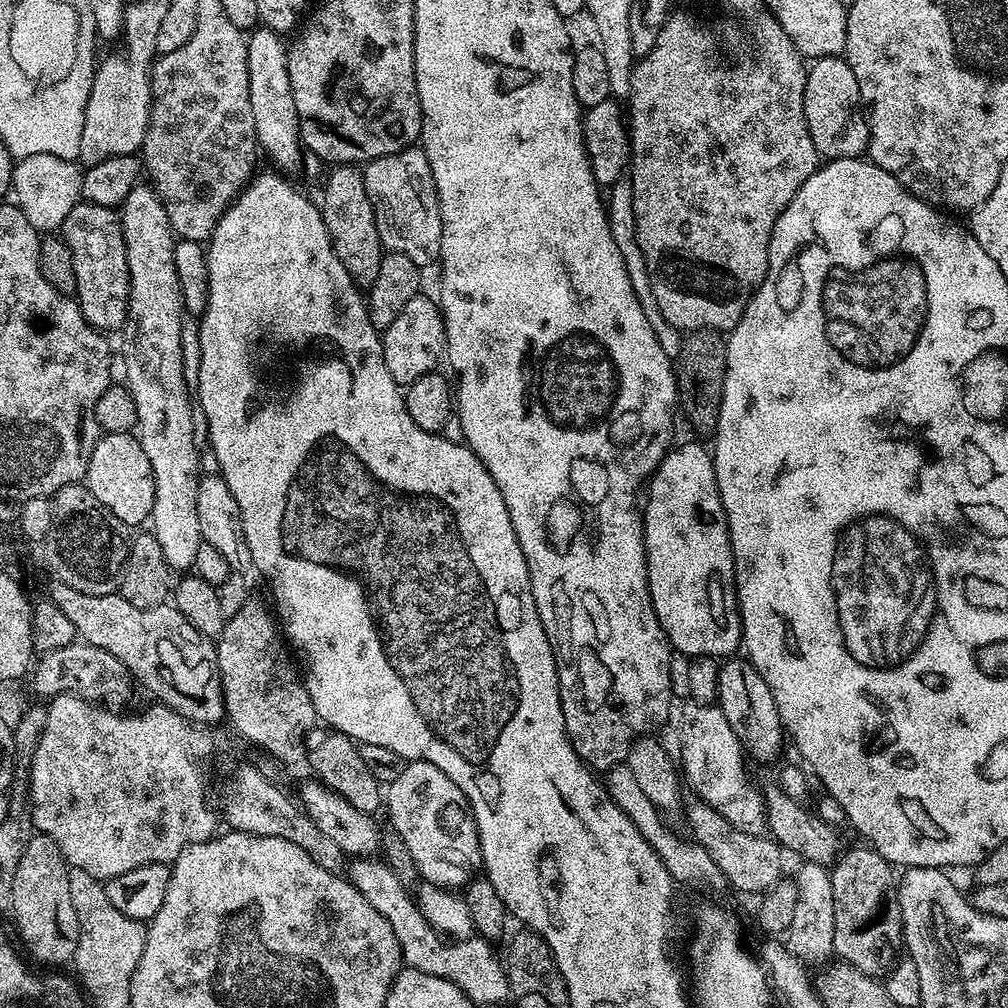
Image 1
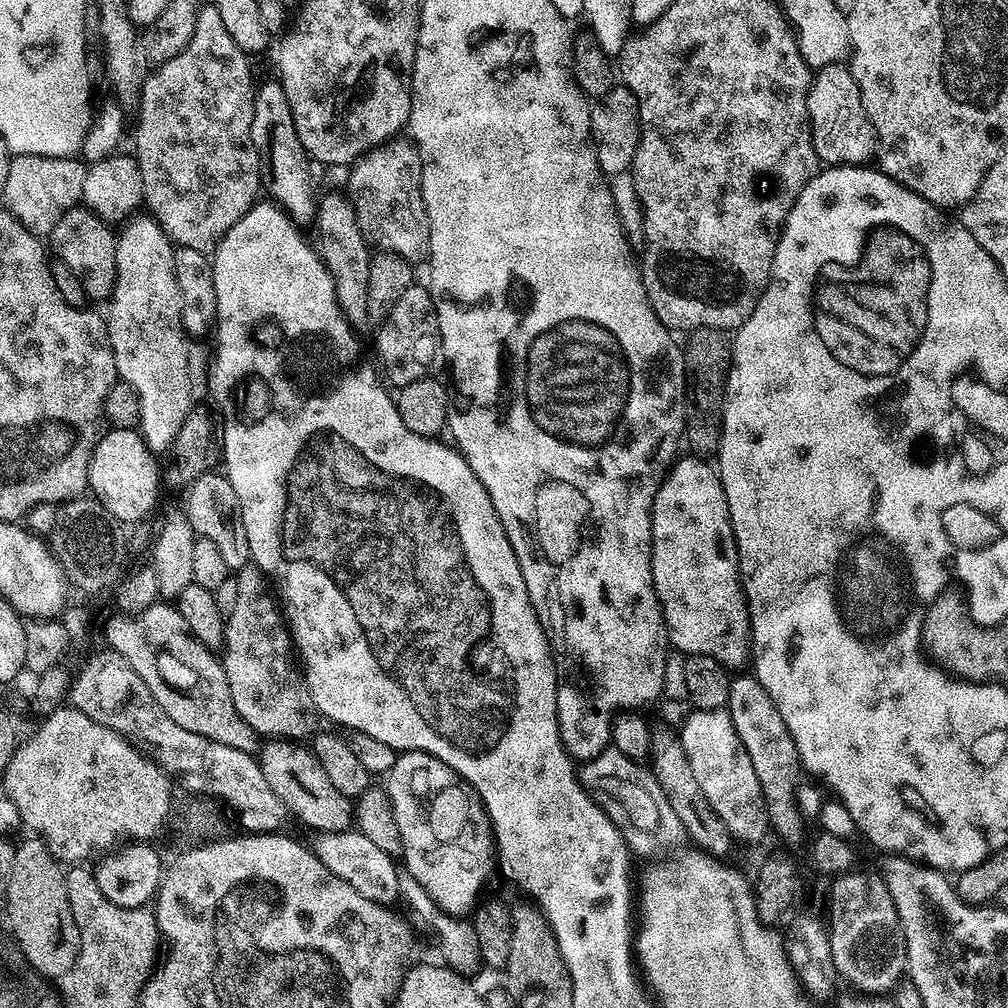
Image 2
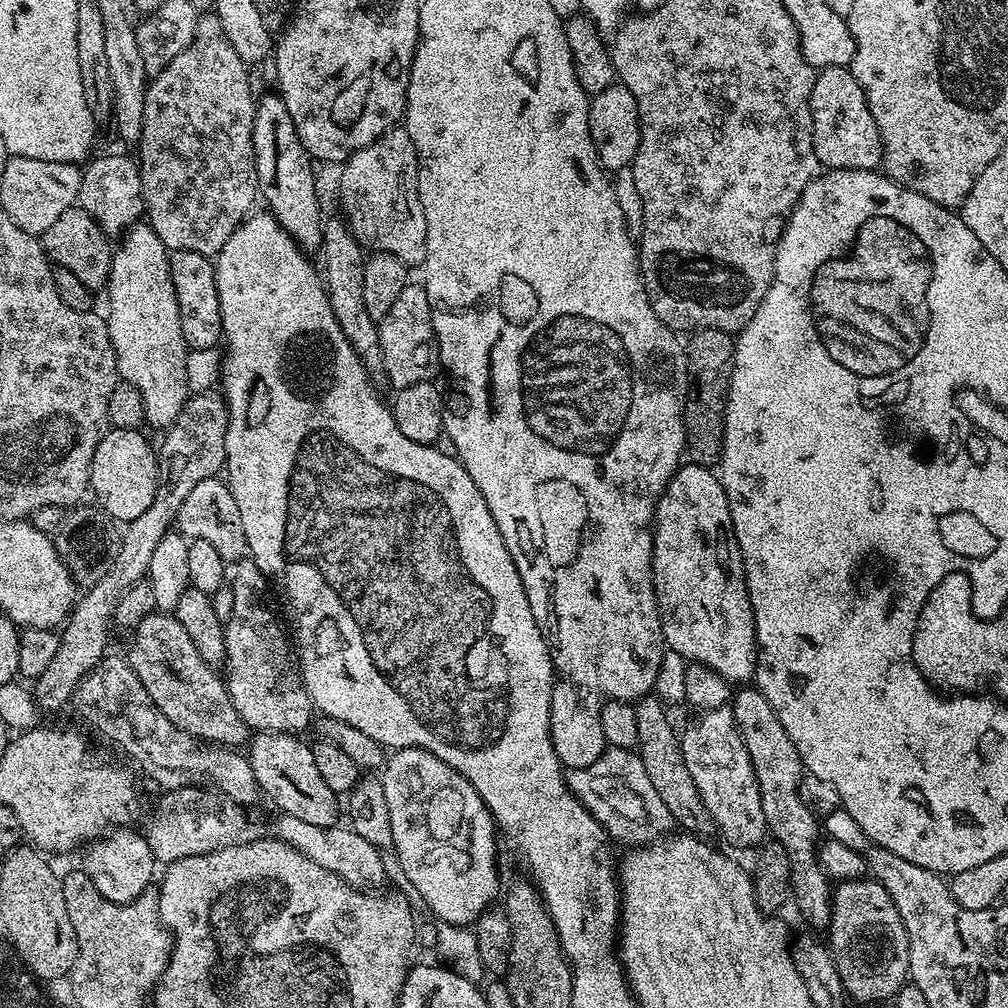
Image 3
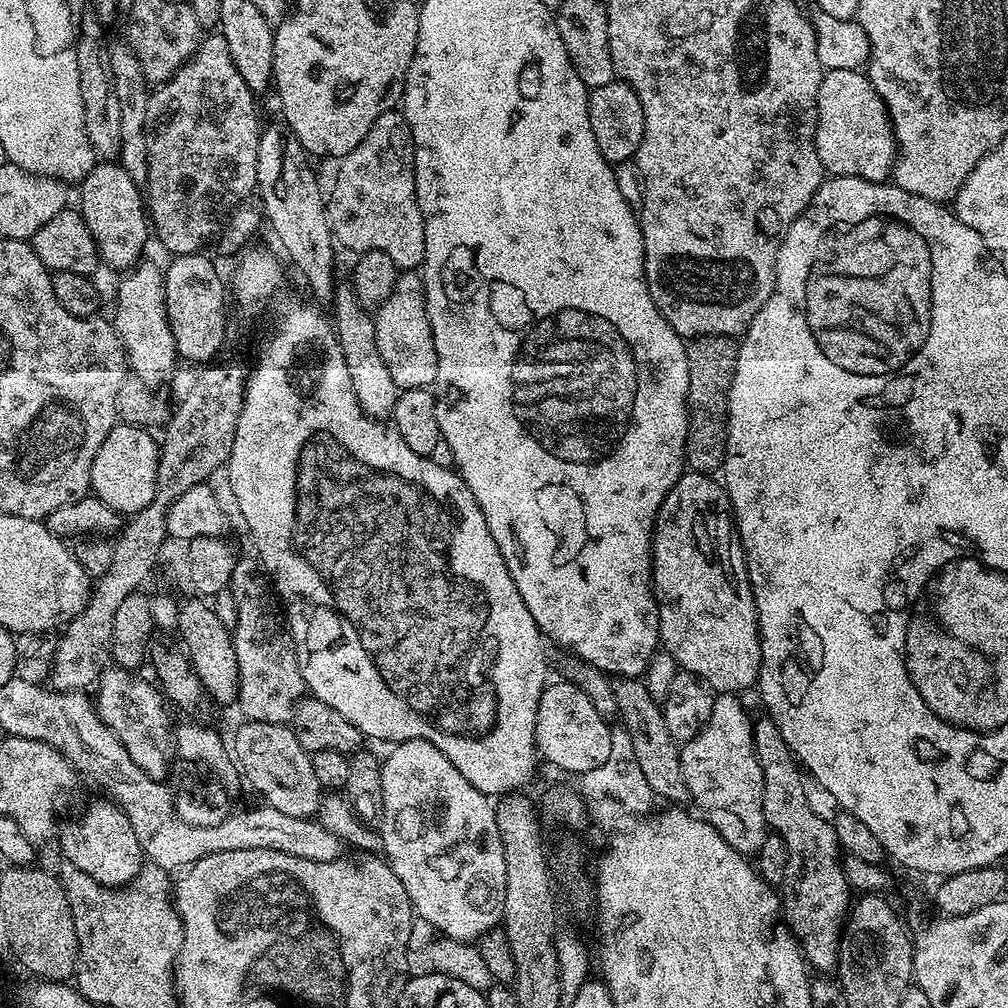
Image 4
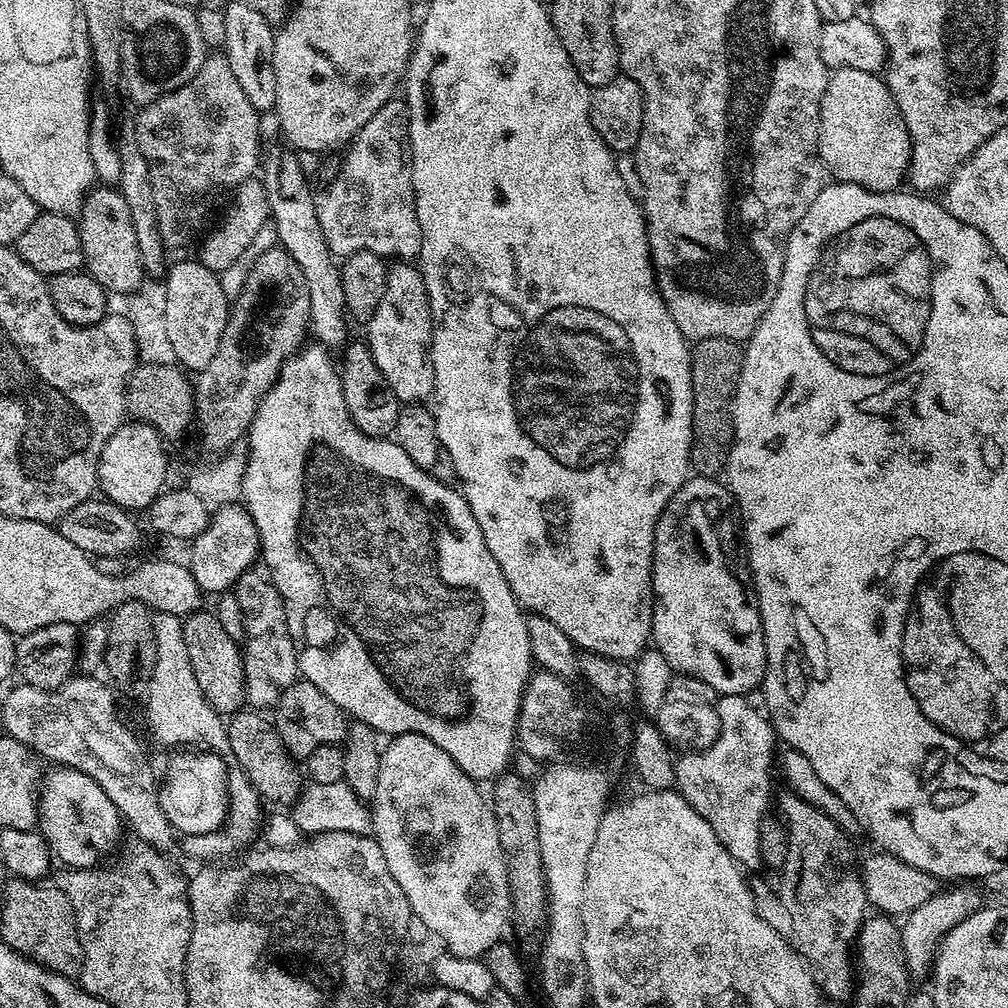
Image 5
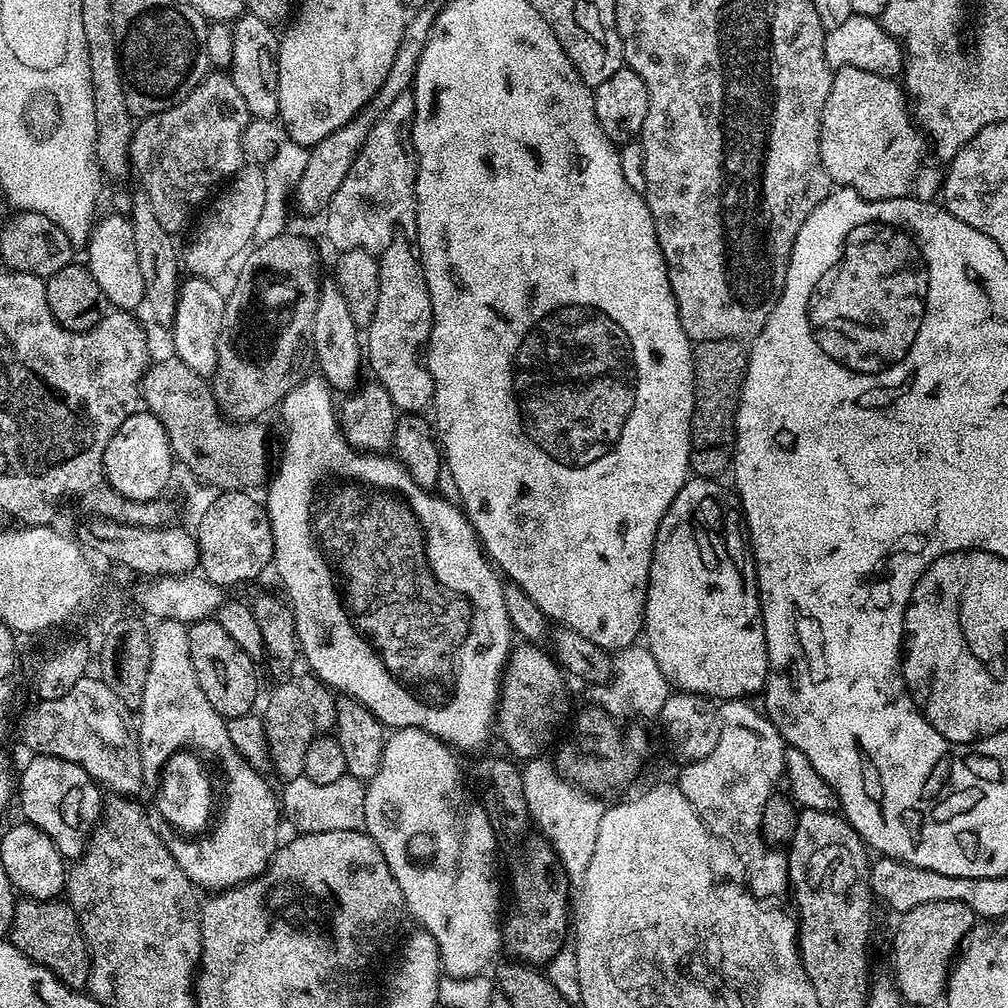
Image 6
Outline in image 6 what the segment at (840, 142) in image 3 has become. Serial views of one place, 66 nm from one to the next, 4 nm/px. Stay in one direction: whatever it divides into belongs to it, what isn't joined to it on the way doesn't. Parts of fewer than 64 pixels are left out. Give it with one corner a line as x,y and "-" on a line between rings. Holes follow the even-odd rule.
837,68
832,73
830,82
830,94
826,98
826,106
820,123
820,153
822,154
822,166
826,166
826,174
832,179
833,185
842,188
852,188
859,196
867,200
889,200
899,196
909,195
912,179
924,160
924,148
926,152
926,137
919,127
914,123
913,113
910,111
910,100
905,89
895,79
878,74
870,74
866,70
857,68

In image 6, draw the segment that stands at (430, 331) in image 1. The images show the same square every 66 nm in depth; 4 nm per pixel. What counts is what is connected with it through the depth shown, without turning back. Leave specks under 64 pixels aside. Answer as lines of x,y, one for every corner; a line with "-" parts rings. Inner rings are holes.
394,238
386,250
379,253
378,259
378,306
374,318
366,330
366,364
372,367
375,383
381,384
390,394
394,406
404,414
420,414
424,407
432,404
432,395
436,387
426,363
426,349
432,329
432,303
430,290
426,286
424,267
413,245
401,238

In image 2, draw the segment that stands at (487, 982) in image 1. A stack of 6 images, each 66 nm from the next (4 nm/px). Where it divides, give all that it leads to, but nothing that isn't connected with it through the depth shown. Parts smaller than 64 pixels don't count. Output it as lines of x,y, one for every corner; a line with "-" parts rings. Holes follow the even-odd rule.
355,830
347,832
321,832
315,837
314,851
316,856
342,882
354,886
362,898
370,902
378,902
385,906
395,905
401,899
399,892
399,876
397,861
390,854
386,854
380,847
374,846
370,838

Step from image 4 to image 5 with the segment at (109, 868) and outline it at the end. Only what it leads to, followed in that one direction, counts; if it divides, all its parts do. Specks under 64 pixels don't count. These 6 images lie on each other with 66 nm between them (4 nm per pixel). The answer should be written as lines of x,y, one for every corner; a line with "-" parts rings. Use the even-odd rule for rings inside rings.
52,766
49,769
49,772
47,769
43,773
38,784
38,831
47,842
49,852
59,863
61,860
65,864
65,869
97,867
103,861
100,860
103,856
111,857
117,851
116,843
120,840
120,828
122,829
120,812
114,802
106,798
106,790
102,790
102,786
94,782
94,778
73,768

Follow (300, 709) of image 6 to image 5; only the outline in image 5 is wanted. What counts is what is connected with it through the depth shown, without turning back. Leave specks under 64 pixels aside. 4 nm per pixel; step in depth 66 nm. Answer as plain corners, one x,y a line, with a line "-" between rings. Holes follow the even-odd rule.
300,678
295,684
291,684
284,697
274,706
274,723
276,732
282,738
282,746
292,755
293,760
297,762
307,761
318,746
327,744
343,745
344,738
348,734
349,717
318,686
314,686
310,681

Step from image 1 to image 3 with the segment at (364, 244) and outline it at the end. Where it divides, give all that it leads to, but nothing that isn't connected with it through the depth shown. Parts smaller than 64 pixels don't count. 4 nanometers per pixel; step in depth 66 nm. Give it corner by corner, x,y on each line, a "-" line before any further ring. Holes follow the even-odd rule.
339,215
337,216
332,216
329,220
327,217
323,221
322,257
324,256
324,268
322,264
322,279
328,290
328,301
334,310
334,316
338,318
338,324
342,326
342,332
354,346
354,350
360,356
360,361
364,363
364,367
368,369
369,373
380,374
384,370
382,350
380,349
380,329
377,321
370,318
370,313
366,310
365,297
362,295
366,252
351,227

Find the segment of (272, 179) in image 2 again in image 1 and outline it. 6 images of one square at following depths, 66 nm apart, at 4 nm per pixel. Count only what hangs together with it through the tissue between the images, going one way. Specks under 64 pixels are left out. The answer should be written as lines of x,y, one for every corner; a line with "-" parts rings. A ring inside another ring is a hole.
257,26
247,33
248,49
246,50
246,66
250,74
250,111
254,113
254,130
259,151
272,159
271,167
281,174
293,174
300,168
306,157
300,139
302,123
298,110
294,106
294,90
290,90
290,70
288,69
288,48
283,44
281,33
272,28

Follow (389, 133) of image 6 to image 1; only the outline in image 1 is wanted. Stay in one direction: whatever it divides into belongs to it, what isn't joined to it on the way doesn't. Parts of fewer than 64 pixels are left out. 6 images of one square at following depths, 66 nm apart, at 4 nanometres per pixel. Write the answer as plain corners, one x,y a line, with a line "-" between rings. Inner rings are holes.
423,147
403,148
401,152
374,158
363,165
362,171
366,182
366,194
374,210
374,222
378,226
378,238
383,248
389,252
406,254
406,258
410,258
419,269
437,263
440,259
442,214
434,178
430,174
430,162
426,158

